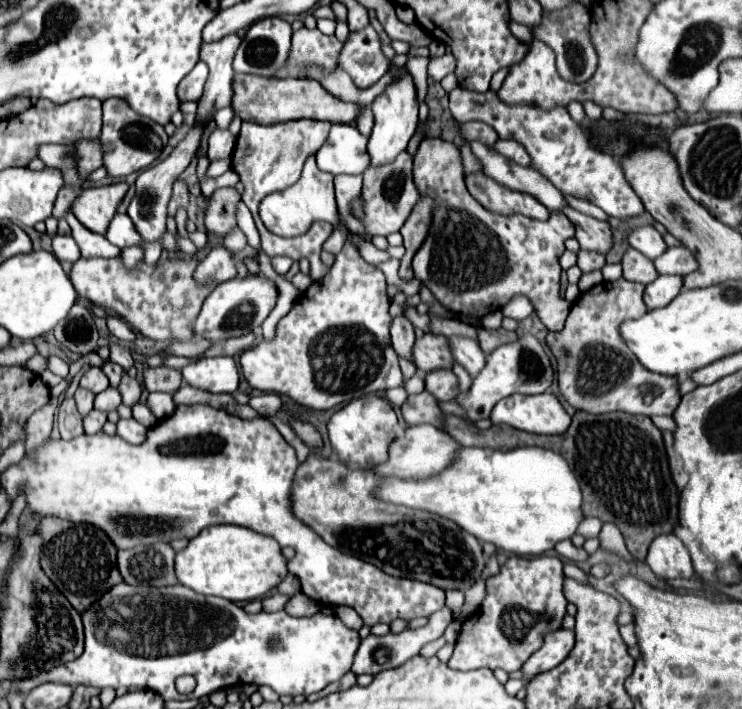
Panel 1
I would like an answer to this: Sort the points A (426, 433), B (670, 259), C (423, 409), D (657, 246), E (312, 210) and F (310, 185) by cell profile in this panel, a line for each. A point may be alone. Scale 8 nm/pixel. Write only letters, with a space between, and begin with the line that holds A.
A
B
C
D
E F

